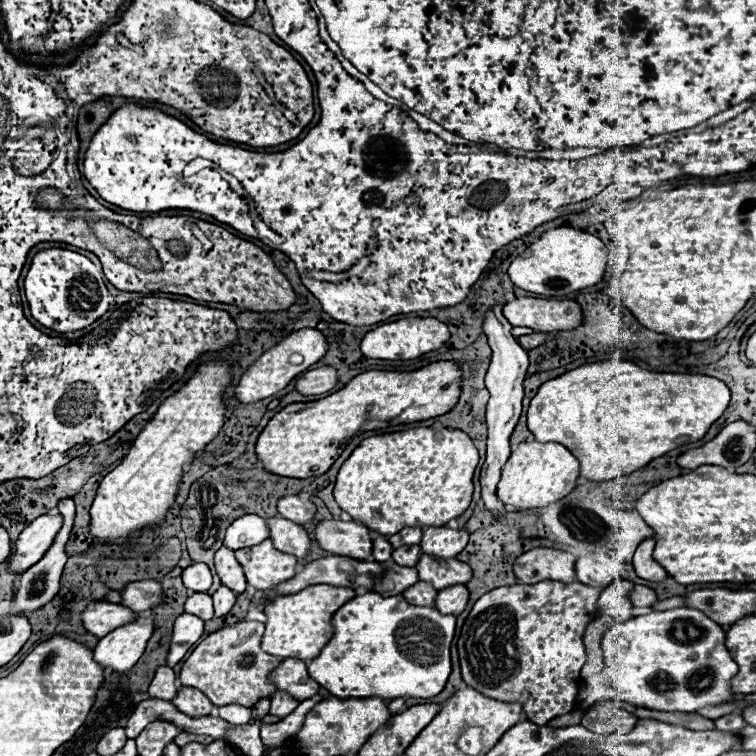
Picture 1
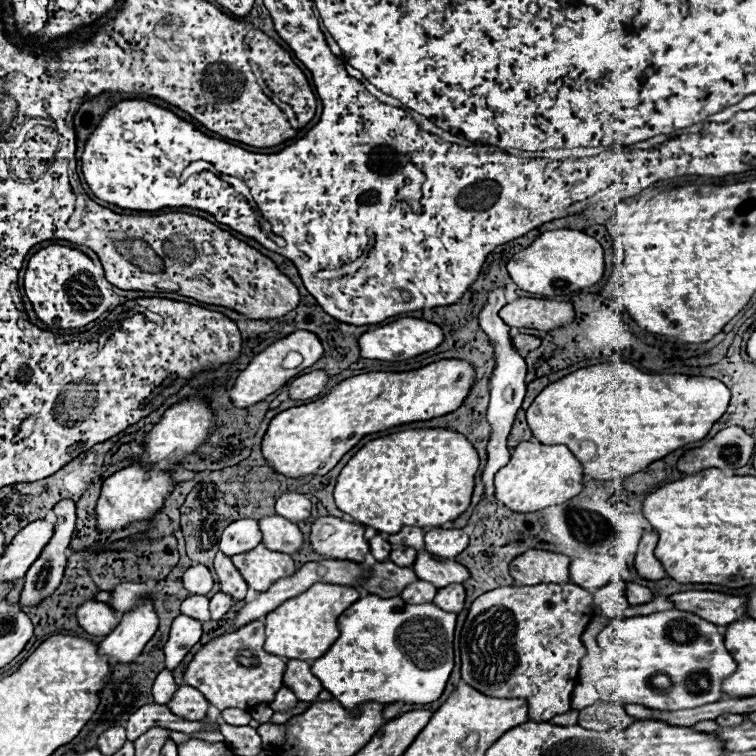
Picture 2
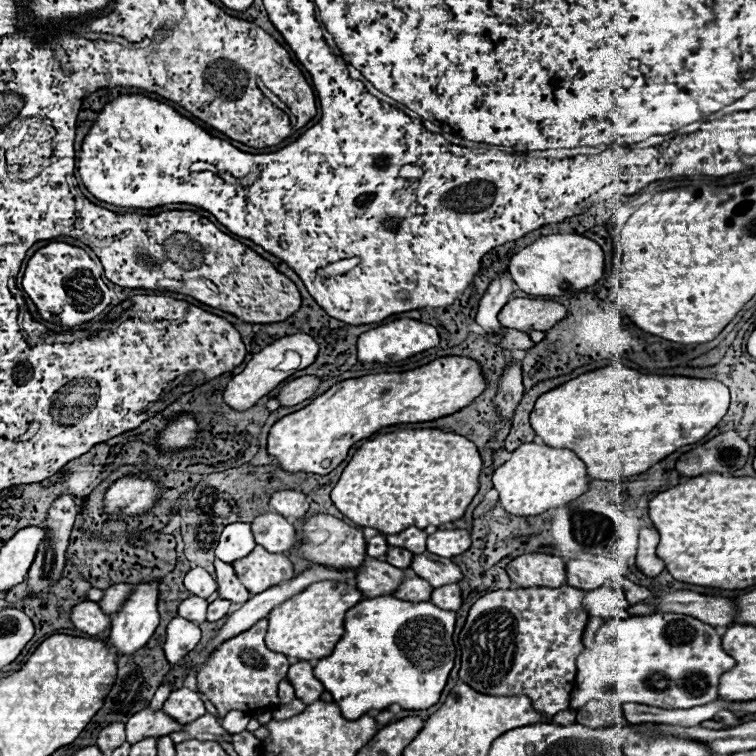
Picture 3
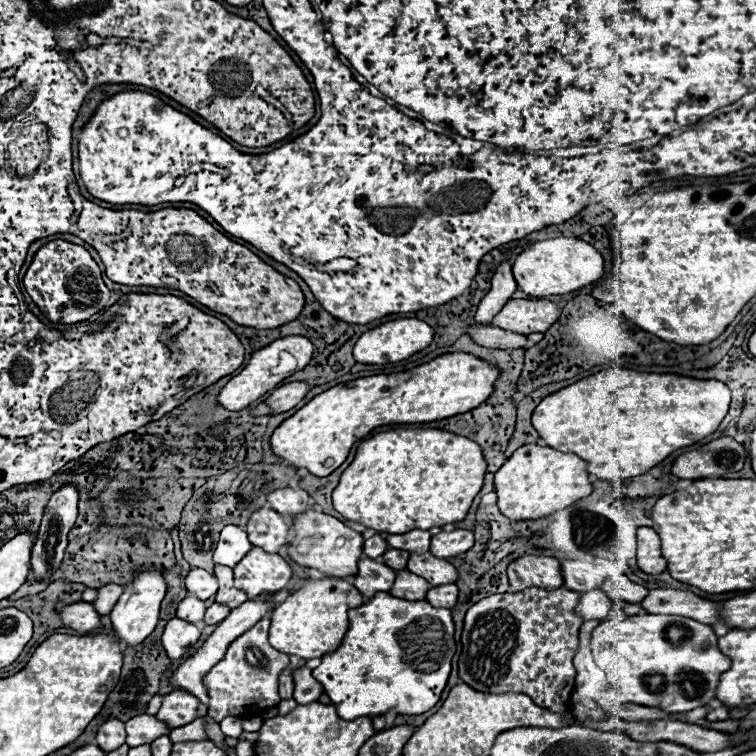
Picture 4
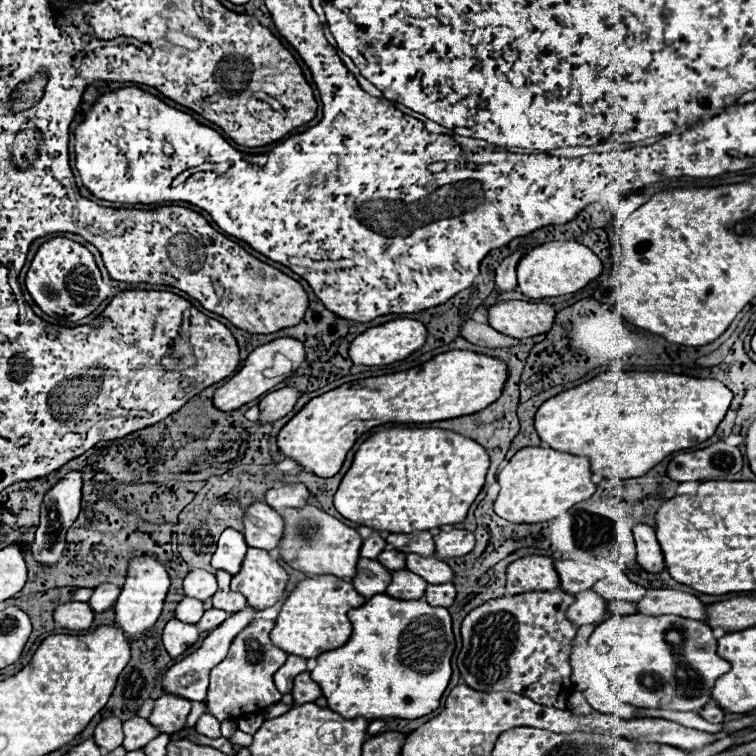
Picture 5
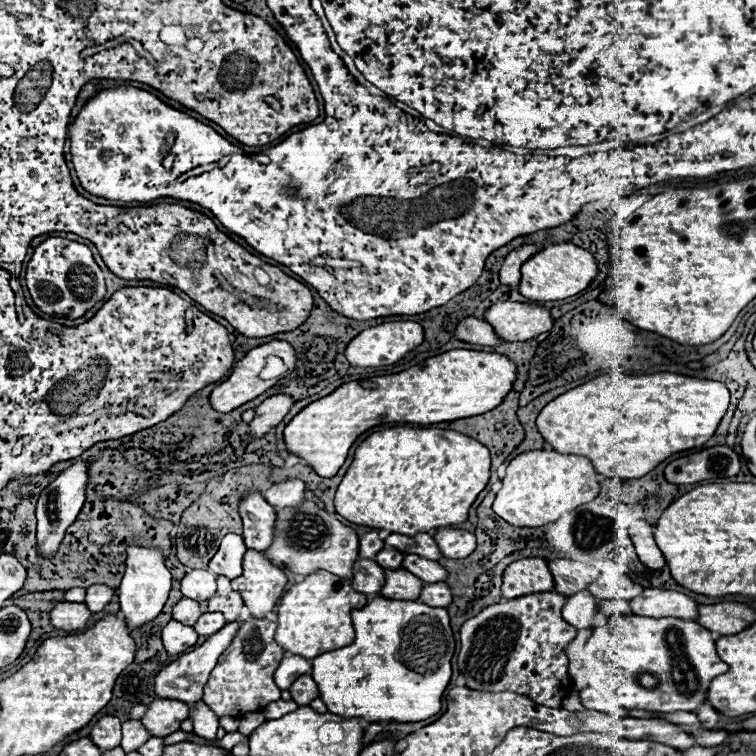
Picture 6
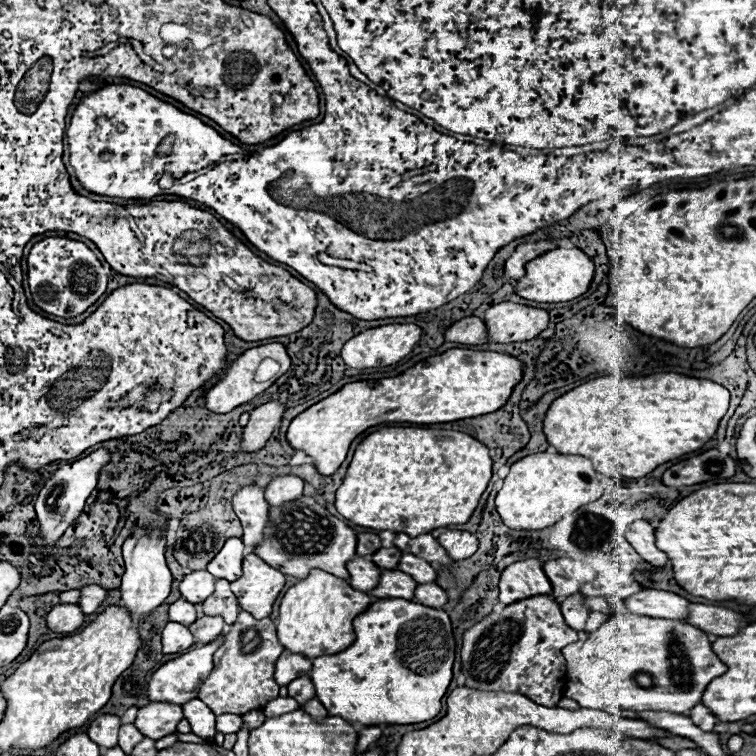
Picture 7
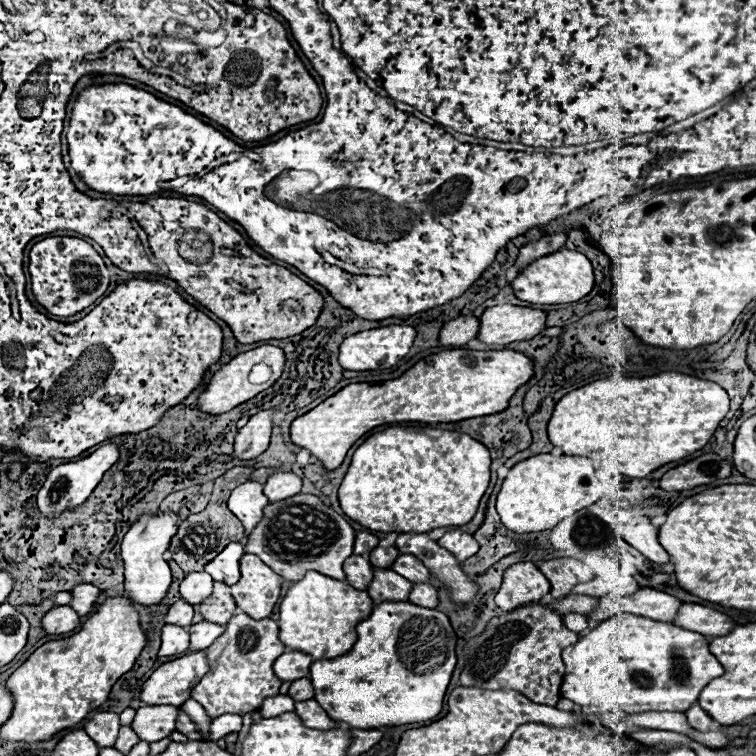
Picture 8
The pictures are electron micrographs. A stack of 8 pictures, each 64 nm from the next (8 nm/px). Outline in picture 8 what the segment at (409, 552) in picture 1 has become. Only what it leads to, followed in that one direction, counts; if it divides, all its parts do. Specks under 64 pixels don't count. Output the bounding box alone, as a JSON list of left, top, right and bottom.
[370,546,400,568]

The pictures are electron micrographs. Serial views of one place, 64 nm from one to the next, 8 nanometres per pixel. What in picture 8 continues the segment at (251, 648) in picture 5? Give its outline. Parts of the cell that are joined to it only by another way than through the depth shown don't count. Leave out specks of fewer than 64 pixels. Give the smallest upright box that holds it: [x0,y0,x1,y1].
[192,614,284,718]

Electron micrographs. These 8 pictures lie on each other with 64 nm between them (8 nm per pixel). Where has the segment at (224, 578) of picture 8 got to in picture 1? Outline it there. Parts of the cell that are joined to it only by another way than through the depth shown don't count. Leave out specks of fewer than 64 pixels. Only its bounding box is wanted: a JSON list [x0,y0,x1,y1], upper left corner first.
[224,514,268,550]

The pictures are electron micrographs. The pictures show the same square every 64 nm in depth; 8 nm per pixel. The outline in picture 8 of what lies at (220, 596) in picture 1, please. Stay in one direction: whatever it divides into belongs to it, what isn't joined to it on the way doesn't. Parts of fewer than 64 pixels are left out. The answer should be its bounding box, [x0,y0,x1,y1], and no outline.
[188,620,224,652]

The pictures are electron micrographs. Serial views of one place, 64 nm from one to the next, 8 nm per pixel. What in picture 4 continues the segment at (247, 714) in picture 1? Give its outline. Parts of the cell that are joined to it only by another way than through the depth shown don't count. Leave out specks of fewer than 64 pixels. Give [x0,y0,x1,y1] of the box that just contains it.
[220,716,244,738]

